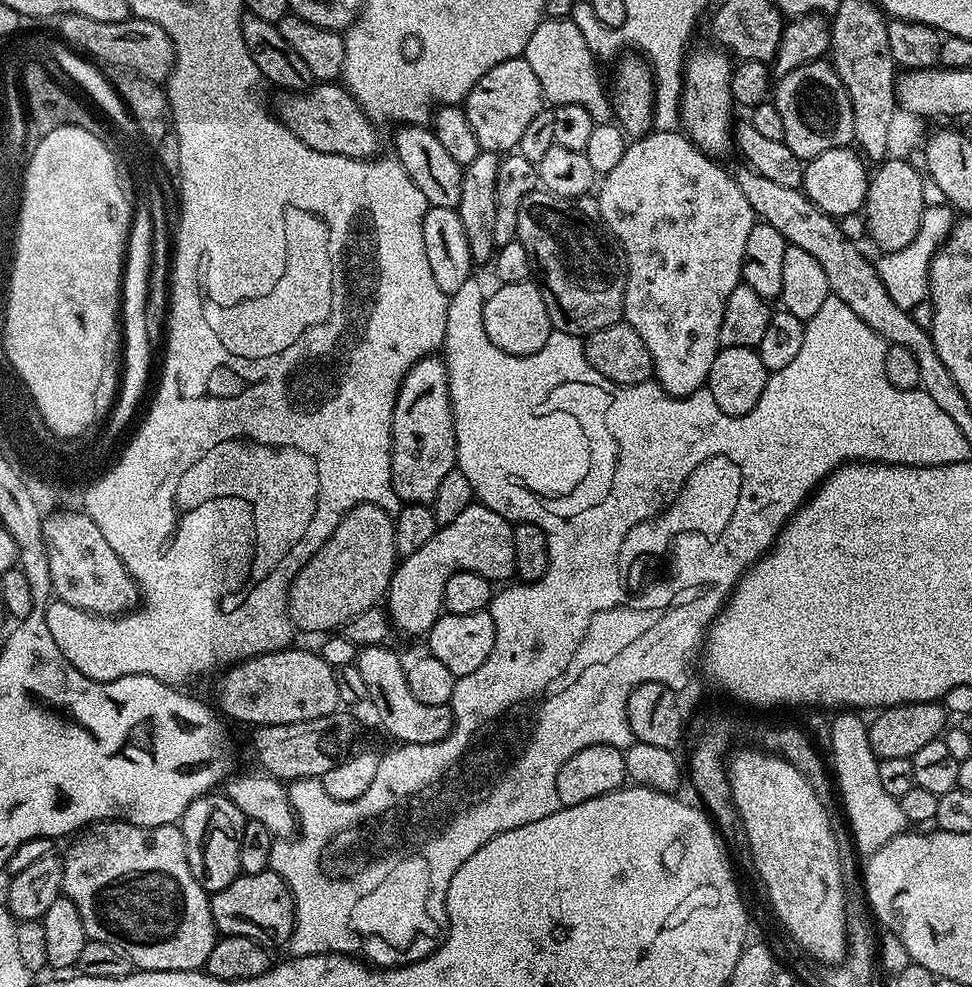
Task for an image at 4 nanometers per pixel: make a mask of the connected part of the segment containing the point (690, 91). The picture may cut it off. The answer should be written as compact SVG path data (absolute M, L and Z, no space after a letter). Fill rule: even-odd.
M719 47L700 48L684 61L684 85L680 95L680 123L693 144L707 156L724 158L734 148L734 105L730 94L733 61Z

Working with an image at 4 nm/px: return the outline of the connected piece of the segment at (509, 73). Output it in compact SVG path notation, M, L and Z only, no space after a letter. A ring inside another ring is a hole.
M523 58L507 60L494 66L494 70L482 74L482 78L478 78L462 101L470 130L474 130L474 138L478 138L481 149L497 154L511 153L519 145L526 126L530 126L530 121L542 111L545 104L538 77Z

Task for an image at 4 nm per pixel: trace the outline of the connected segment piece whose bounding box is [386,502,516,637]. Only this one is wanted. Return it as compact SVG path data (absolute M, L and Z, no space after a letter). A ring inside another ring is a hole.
M479 502L466 506L454 522L439 525L430 542L414 550L414 554L403 557L392 571L386 593L386 611L393 629L408 636L423 637L430 627L428 604L441 603L442 590L446 590L450 574L473 572L493 582L511 581L508 579L516 576L513 527L513 521Z

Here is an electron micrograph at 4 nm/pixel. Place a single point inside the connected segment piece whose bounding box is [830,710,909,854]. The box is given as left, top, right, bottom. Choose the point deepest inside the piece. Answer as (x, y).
(875, 817)

